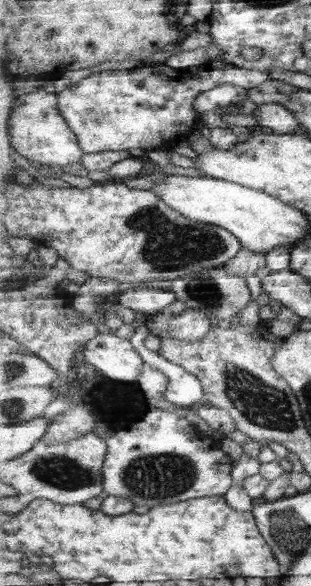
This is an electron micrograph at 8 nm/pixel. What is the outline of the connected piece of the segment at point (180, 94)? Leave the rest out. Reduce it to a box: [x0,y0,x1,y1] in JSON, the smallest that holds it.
[58,60,269,154]

